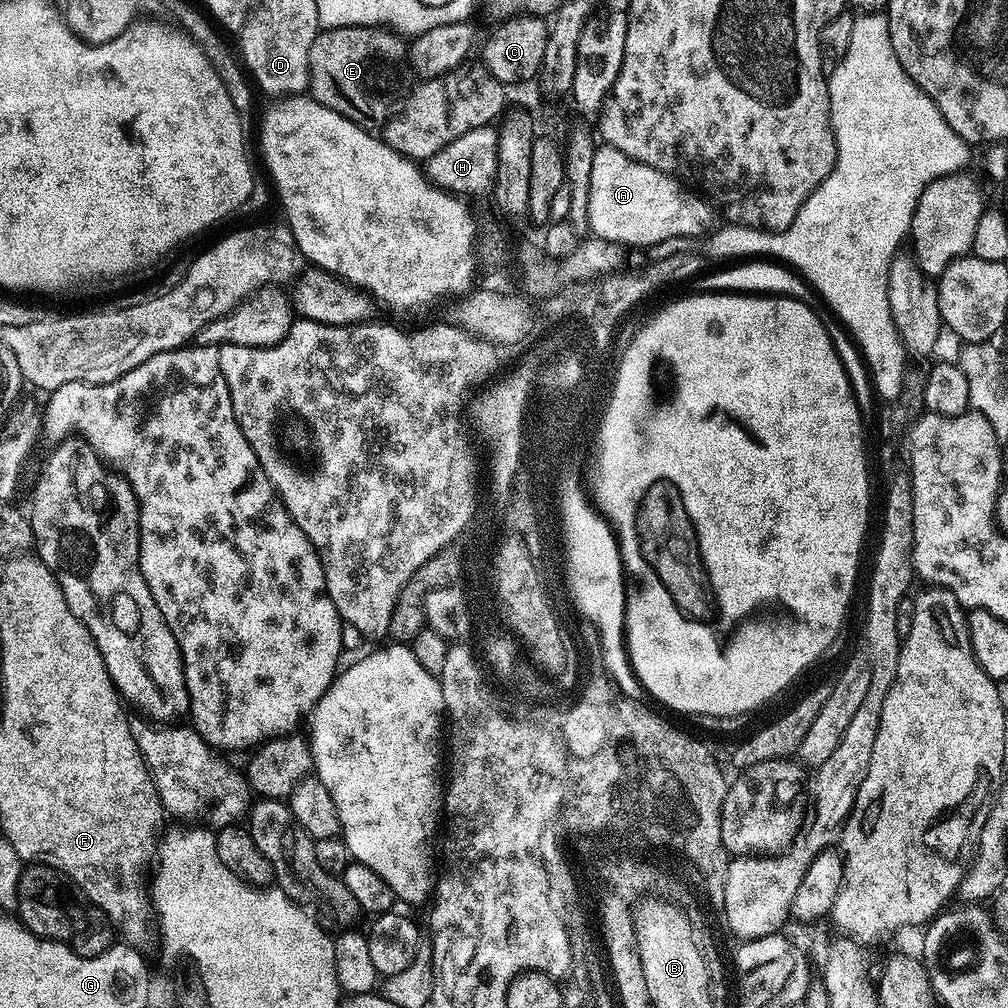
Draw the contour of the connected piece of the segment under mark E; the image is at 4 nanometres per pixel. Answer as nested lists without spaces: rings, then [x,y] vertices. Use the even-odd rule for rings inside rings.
[[[324,28],[314,38],[314,46],[310,46],[310,95],[322,106],[350,118],[350,122],[375,129],[375,124],[383,125],[393,111],[392,95],[400,88],[404,76],[400,63],[403,65],[405,60],[405,41],[387,28]]]

